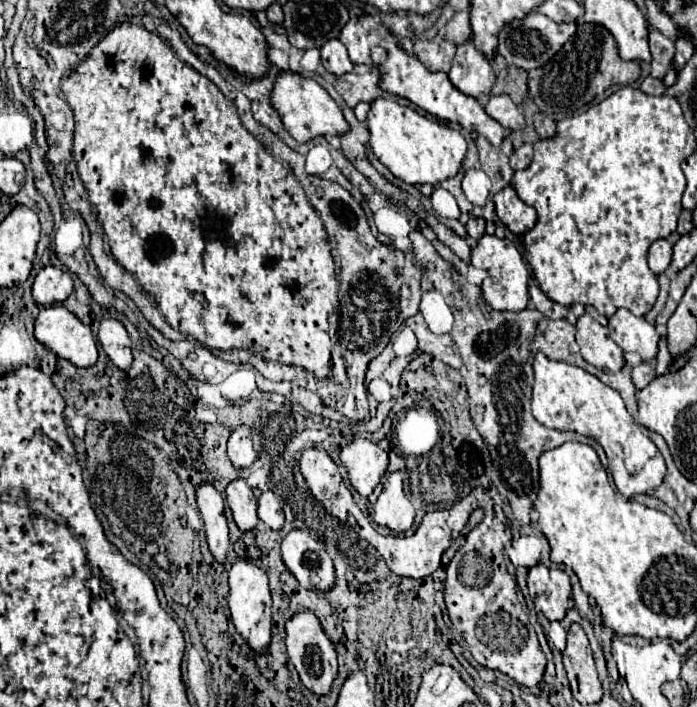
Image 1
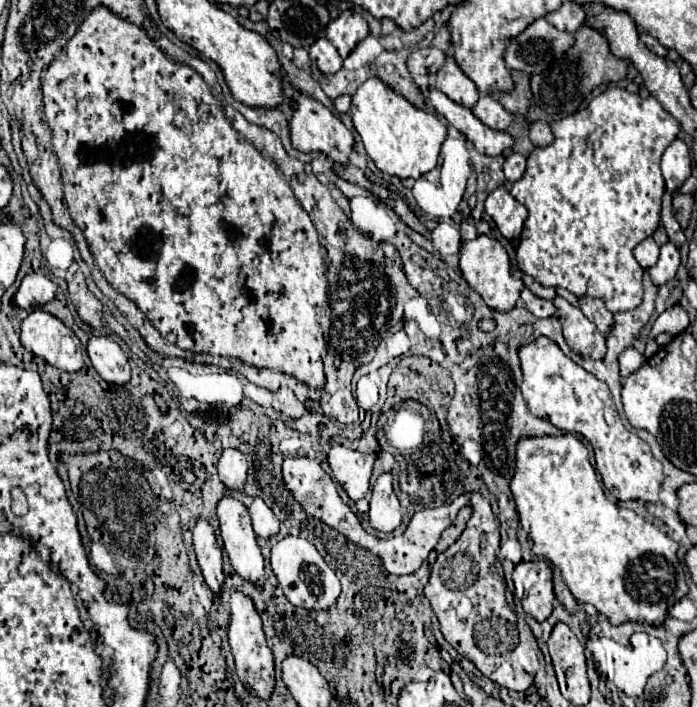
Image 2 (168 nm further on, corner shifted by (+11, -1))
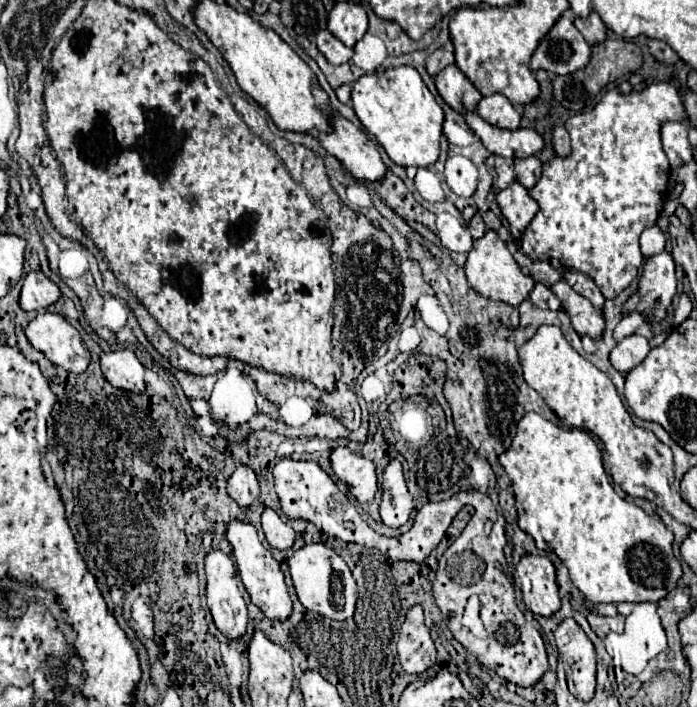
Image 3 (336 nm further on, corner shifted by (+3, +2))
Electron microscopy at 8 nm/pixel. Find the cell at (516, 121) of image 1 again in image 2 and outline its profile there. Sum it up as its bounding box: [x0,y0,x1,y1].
[472,97,512,129]

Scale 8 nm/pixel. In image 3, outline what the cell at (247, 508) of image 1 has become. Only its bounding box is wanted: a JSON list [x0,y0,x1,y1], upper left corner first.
[228,520,292,622]

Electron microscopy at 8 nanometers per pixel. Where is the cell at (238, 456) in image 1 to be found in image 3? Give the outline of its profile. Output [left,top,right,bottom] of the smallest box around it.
[228,464,260,508]

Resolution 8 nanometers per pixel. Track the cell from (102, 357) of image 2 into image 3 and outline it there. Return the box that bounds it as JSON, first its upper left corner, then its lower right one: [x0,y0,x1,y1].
[102,350,144,394]

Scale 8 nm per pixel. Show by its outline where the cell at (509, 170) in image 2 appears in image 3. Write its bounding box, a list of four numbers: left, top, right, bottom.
[514,156,542,188]

